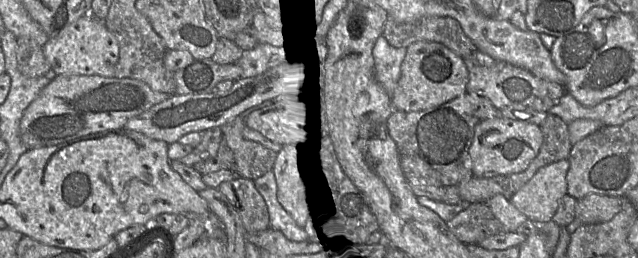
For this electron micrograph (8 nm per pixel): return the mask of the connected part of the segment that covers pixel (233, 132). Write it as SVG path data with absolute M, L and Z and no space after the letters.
M239 116L220 127L223 141L234 155L237 177L255 181L273 169L277 153L243 137L245 120Z

